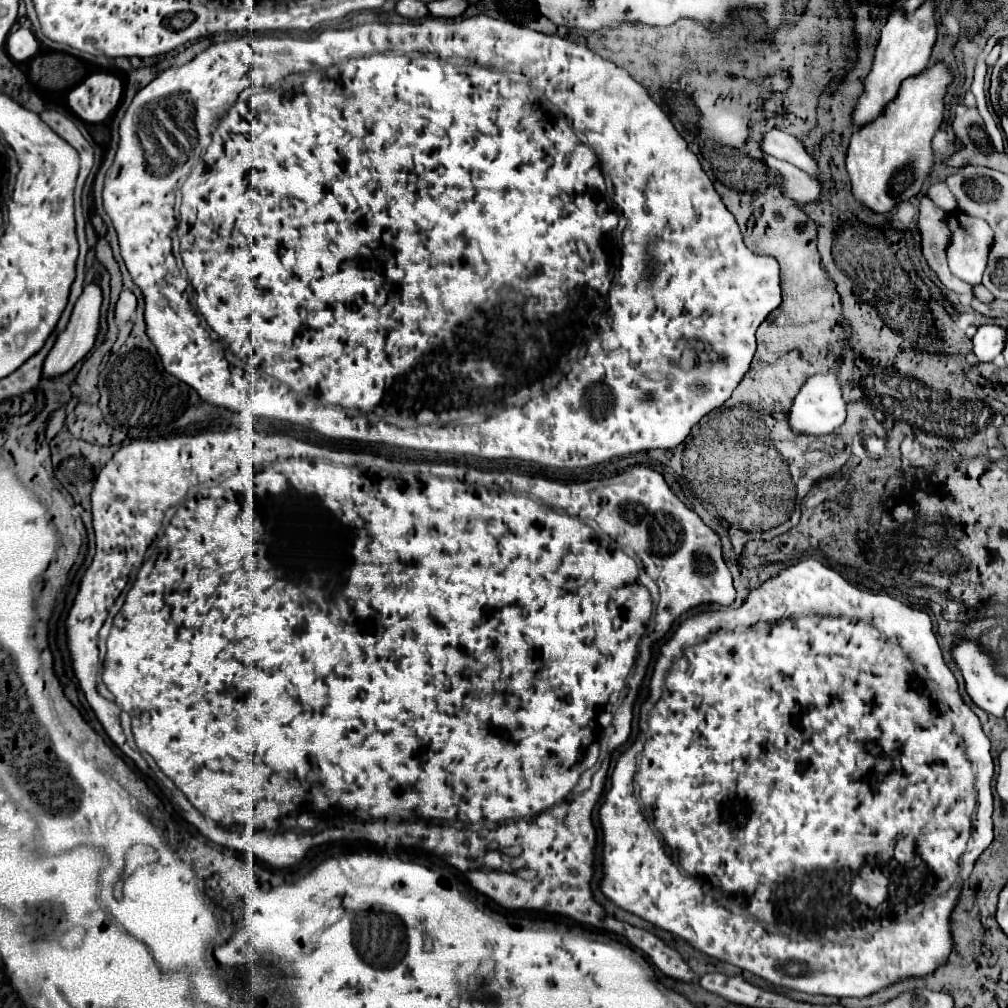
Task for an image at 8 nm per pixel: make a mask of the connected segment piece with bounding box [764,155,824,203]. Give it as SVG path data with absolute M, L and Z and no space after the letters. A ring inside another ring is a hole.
M766 155L764 161L774 173L778 173L784 179L782 189L788 197L792 197L798 203L820 203L822 201L824 187L816 179L812 179L808 173L800 171L798 167L790 165L790 163L774 159L770 155Z

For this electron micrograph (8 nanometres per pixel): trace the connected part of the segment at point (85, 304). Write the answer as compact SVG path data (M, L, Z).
M90 283L84 287L80 299L74 305L74 311L70 315L68 327L58 335L52 351L48 353L46 361L44 361L44 377L56 377L62 375L66 371L70 371L78 361L82 361L86 357L86 353L92 349L96 335L98 335L98 321L100 321L100 305L102 305L102 291L98 285Z

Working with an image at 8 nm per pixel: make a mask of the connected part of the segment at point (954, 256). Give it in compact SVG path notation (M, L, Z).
M954 213L956 223L950 223L952 243L948 247L950 271L966 283L980 285L986 267L988 247L992 245L992 229L982 219Z

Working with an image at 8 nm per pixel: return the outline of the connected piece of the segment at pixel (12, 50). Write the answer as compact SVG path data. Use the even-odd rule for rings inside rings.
M18 29L8 37L6 51L14 61L26 61L38 51L38 41L28 29Z

